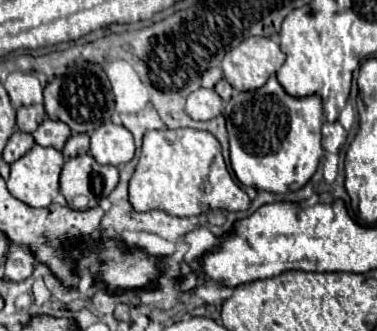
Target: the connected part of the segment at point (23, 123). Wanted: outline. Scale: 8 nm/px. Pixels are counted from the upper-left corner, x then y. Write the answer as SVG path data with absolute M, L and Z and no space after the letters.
M28 105L18 109L18 129L24 133L34 133L44 119L46 119L44 105Z

